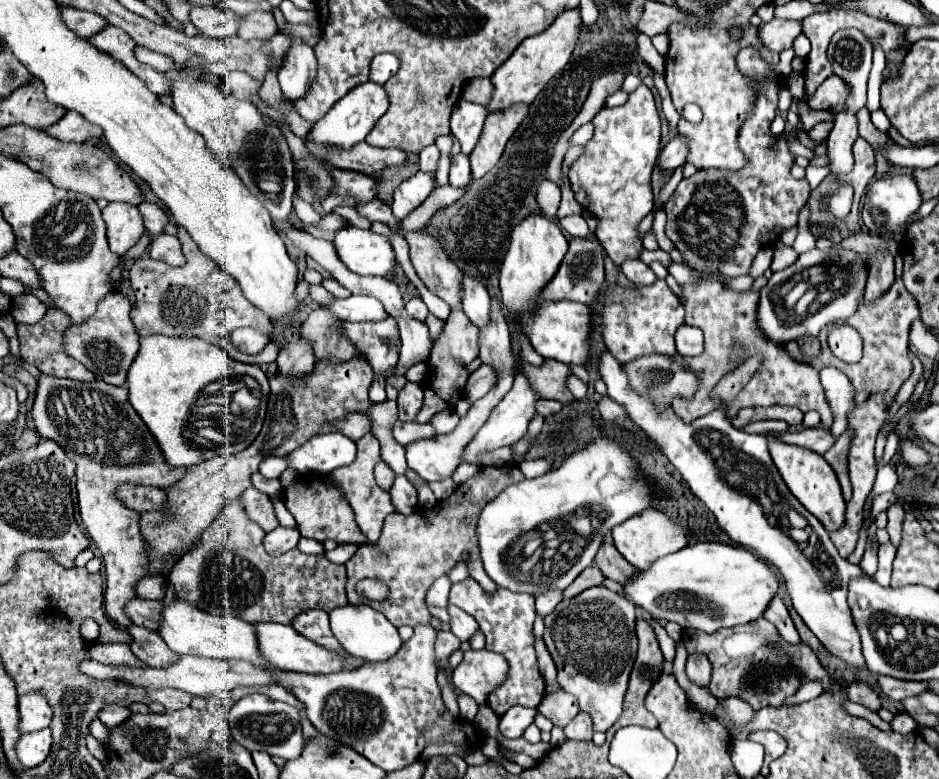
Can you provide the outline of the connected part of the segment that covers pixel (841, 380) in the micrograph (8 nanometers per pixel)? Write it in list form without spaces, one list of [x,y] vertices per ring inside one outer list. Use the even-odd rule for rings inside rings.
[[[826,366],[820,370],[820,380],[826,390],[828,404],[834,412],[834,426],[830,428],[832,436],[838,438],[846,430],[846,418],[852,408],[852,398],[854,398],[854,388],[848,382],[848,378],[834,366]]]

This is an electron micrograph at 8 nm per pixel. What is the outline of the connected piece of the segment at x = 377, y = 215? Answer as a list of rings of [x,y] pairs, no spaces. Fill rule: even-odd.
[[[378,198],[368,200],[368,202],[358,202],[354,208],[358,210],[360,216],[368,218],[370,222],[376,222],[376,220],[378,220],[378,222],[388,224],[390,228],[396,228],[396,226],[398,226],[398,220],[394,220],[390,206],[384,204],[384,202],[380,202]]]

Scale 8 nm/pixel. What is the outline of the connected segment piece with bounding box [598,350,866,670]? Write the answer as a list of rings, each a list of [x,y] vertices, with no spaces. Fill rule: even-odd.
[[[602,350],[598,356],[598,372],[608,386],[608,396],[618,402],[626,410],[630,420],[650,436],[660,452],[666,454],[666,458],[682,474],[690,490],[716,516],[718,526],[730,536],[730,540],[738,546],[748,548],[760,560],[768,562],[780,572],[792,598],[794,610],[824,644],[824,648],[832,656],[844,660],[850,668],[866,670],[860,636],[854,628],[846,602],[850,578],[864,576],[864,572],[860,570],[860,566],[850,564],[838,554],[822,524],[818,524],[818,520],[814,520],[814,516],[810,516],[810,512],[806,512],[806,508],[802,508],[802,504],[794,500],[778,468],[772,462],[766,434],[746,434],[734,428],[722,410],[710,412],[690,424],[678,418],[672,408],[658,410],[648,396],[638,396],[634,390],[630,390],[624,364],[614,360],[608,350]],[[790,508],[804,516],[810,530],[814,532],[810,534],[810,556],[790,536],[790,524],[786,518]]]

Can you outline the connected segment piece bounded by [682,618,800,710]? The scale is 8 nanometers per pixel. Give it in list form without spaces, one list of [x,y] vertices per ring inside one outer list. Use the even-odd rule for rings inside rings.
[[[760,618],[738,628],[722,628],[714,634],[686,628],[682,640],[690,654],[702,652],[712,662],[710,692],[714,696],[738,696],[754,710],[760,710],[764,706],[782,706],[782,700],[792,696],[800,686],[800,678],[790,668],[790,658],[772,646],[778,636],[774,624]]]

